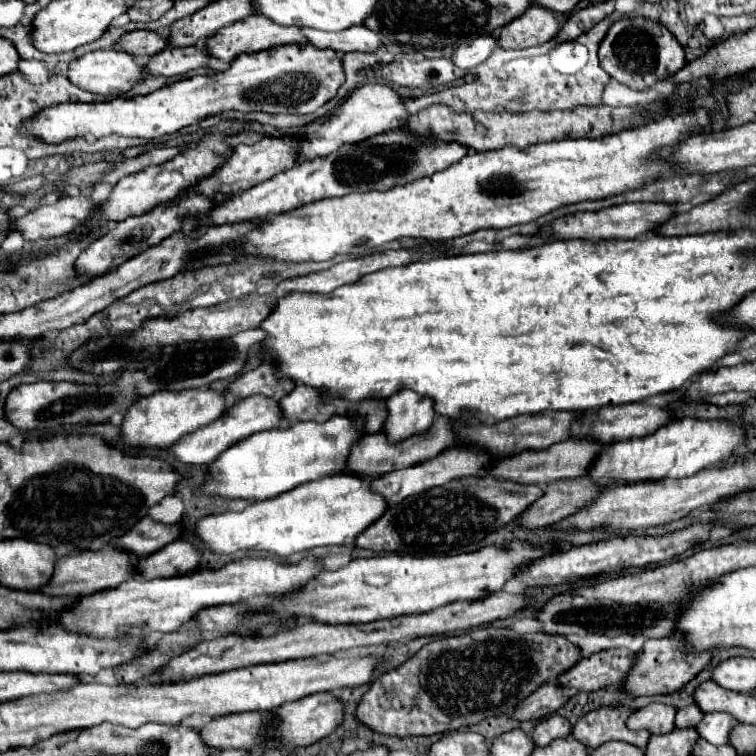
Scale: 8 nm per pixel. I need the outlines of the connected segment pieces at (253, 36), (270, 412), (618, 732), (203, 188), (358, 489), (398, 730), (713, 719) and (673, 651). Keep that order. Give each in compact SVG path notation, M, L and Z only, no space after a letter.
M252 14L240 22L234 22L230 26L224 26L220 28L214 36L210 36L206 40L206 54L208 56L214 56L216 60L222 60L222 62L232 62L238 54L244 54L244 52L260 52L260 50L268 50L268 48L274 48L274 46L282 46L282 44L292 44L292 42L306 42L304 36L300 34L300 28L296 26L290 26L290 28L284 28L284 26L276 26L274 22L270 22L268 18L260 16L260 14Z
M248 396L244 400L240 400L238 404L234 404L232 408L228 408L214 424L204 426L184 438L180 438L180 442L176 442L172 446L176 458L184 464L212 464L224 450L228 450L228 446L234 446L236 442L240 442L240 438L248 438L254 432L260 430L272 430L278 428L282 424L280 420L280 404L272 398L264 398L264 396Z
M602 706L598 710L588 712L572 726L572 736L582 742L586 748L598 748L604 742L620 740L634 744L638 748L646 748L650 732L632 732L626 728L626 718L632 714L632 710L618 706L608 708Z
M266 136L252 146L240 144L224 160L224 166L220 166L220 170L216 170L216 174L212 174L212 178L204 178L204 182L198 182L196 186L192 186L192 190L198 194L204 194L206 198L216 198L216 194L224 194L224 196L238 194L242 190L248 190L248 188L280 174L282 170L292 168L298 158L296 150L300 150L300 140L294 136L272 136L272 138Z
M346 470L342 474L298 486L288 494L280 494L280 498L272 498L268 502L250 502L242 512L222 512L206 516L196 524L196 534L206 542L208 548L212 548L218 554L230 554L236 550L258 550L276 554L280 558L288 558L294 552L306 552L316 546L354 542L360 532L364 532L372 522L376 522L376 518L380 518L380 514L384 514L386 506L388 504L384 496L372 492L368 480L360 480L360 476Z
M476 628L464 636L448 636L430 642L404 664L394 670L384 672L370 684L370 690L360 698L356 708L356 720L380 734L388 736L430 736L448 730L466 728L478 724L482 718L490 716L510 716L512 710L528 698L536 688L546 682L556 682L556 678L572 668L578 660L578 648L570 644L564 636L556 636L548 646L538 646L534 642L500 642L494 638L494 628Z
M714 712L714 714L704 714L700 724L696 724L696 732L706 742L718 746L718 744L728 744L732 726L734 726L732 716L728 716L724 712Z
M668 636L658 640L646 640L642 650L636 652L636 660L622 682L624 692L632 696L654 696L680 690L690 682L706 664L710 662L710 652L684 652L684 642L680 636Z

